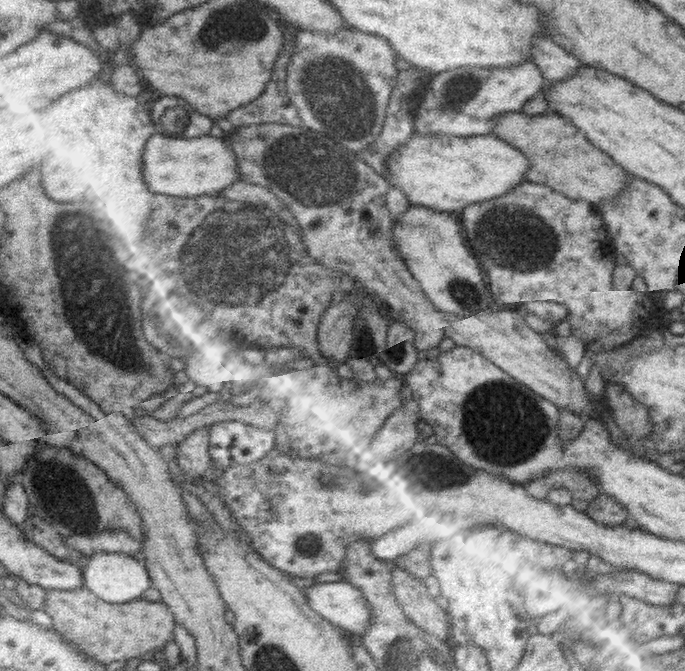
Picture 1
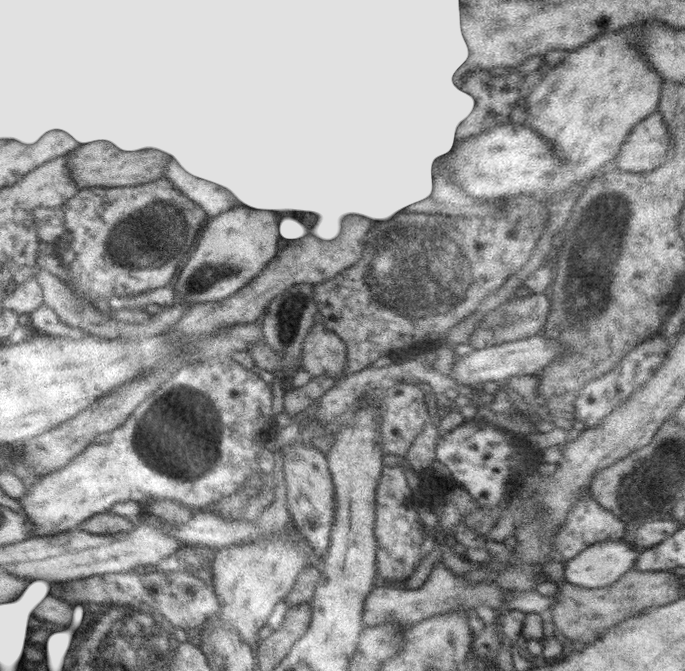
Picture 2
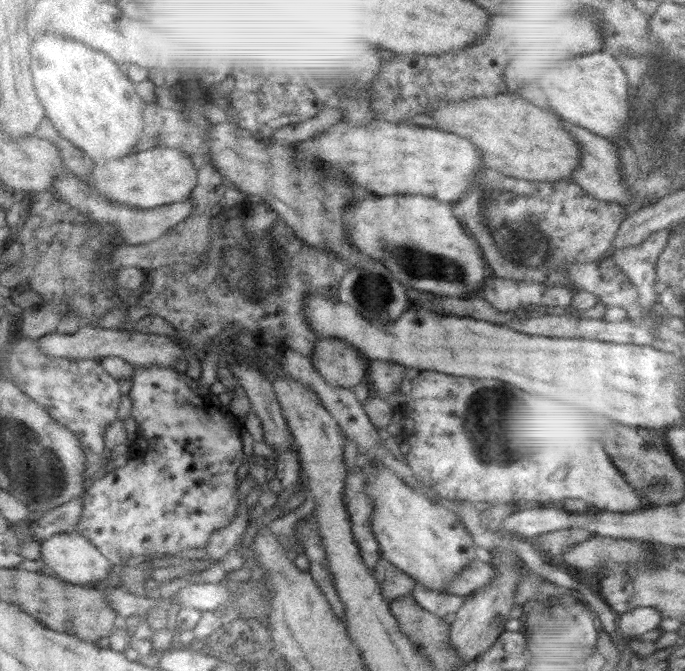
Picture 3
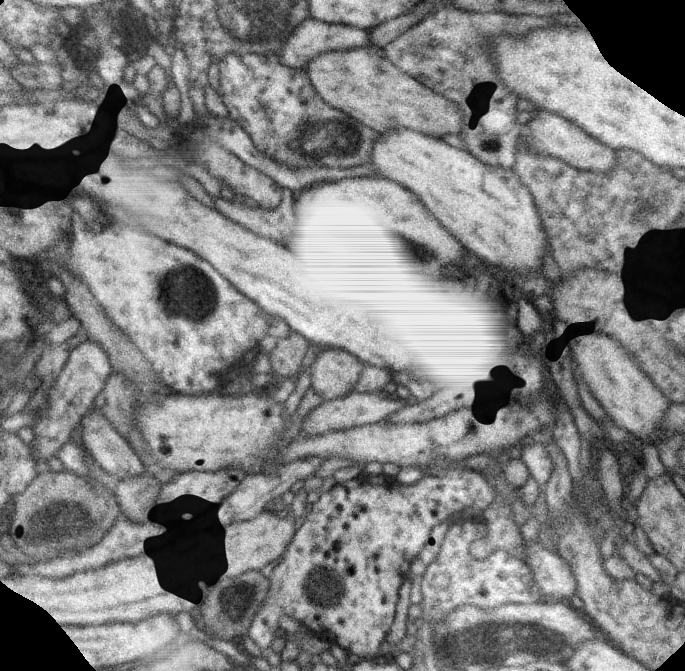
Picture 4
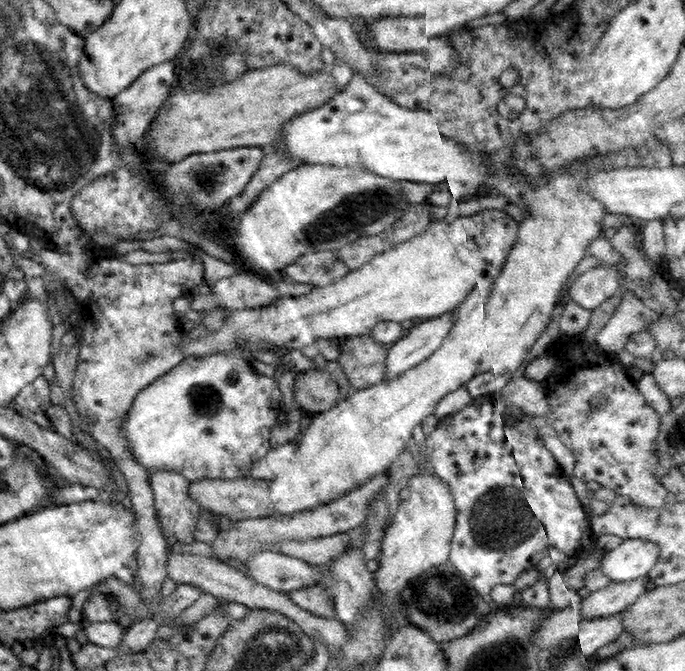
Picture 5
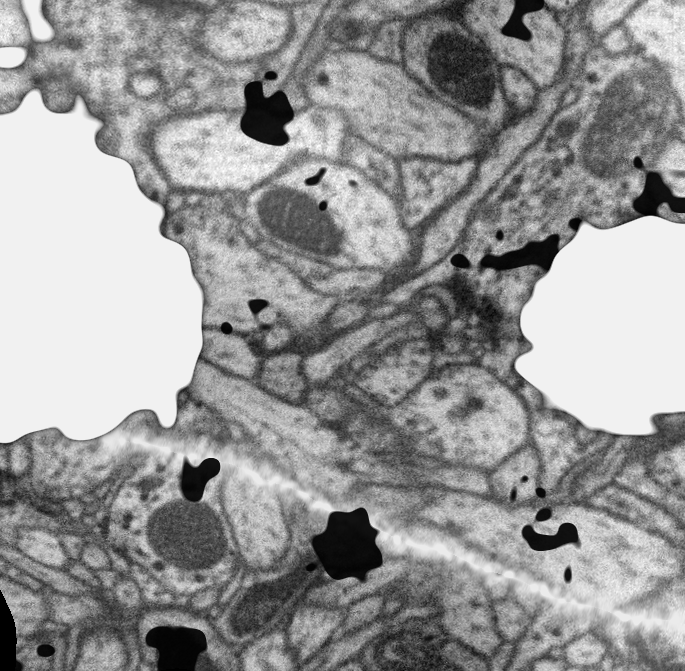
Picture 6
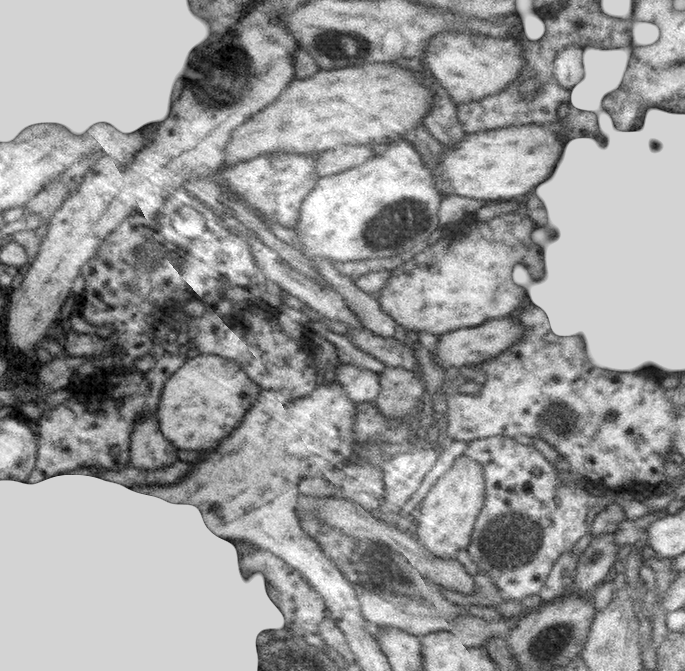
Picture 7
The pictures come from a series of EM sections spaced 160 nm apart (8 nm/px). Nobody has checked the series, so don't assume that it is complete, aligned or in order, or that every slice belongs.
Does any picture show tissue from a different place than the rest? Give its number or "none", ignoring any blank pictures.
none

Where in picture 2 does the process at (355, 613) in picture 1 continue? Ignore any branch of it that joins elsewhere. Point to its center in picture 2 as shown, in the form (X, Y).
(442, 593)

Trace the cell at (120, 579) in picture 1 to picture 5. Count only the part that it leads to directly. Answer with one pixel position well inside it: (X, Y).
(632, 560)

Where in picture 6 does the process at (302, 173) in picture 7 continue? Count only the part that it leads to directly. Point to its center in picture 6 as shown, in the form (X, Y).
(425, 187)

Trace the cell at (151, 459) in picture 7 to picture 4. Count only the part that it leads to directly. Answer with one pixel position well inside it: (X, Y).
(86, 369)

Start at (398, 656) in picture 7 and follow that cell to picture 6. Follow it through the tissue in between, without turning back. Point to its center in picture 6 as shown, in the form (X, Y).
(310, 629)

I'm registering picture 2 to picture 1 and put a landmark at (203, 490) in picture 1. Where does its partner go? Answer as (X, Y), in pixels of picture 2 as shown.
(503, 490)

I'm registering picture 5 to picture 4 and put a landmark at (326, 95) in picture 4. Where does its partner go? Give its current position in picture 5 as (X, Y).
(162, 157)

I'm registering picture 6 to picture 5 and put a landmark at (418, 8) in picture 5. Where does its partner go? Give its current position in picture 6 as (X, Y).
(274, 5)

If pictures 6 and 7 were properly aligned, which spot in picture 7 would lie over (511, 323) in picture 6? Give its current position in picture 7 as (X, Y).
(157, 317)

